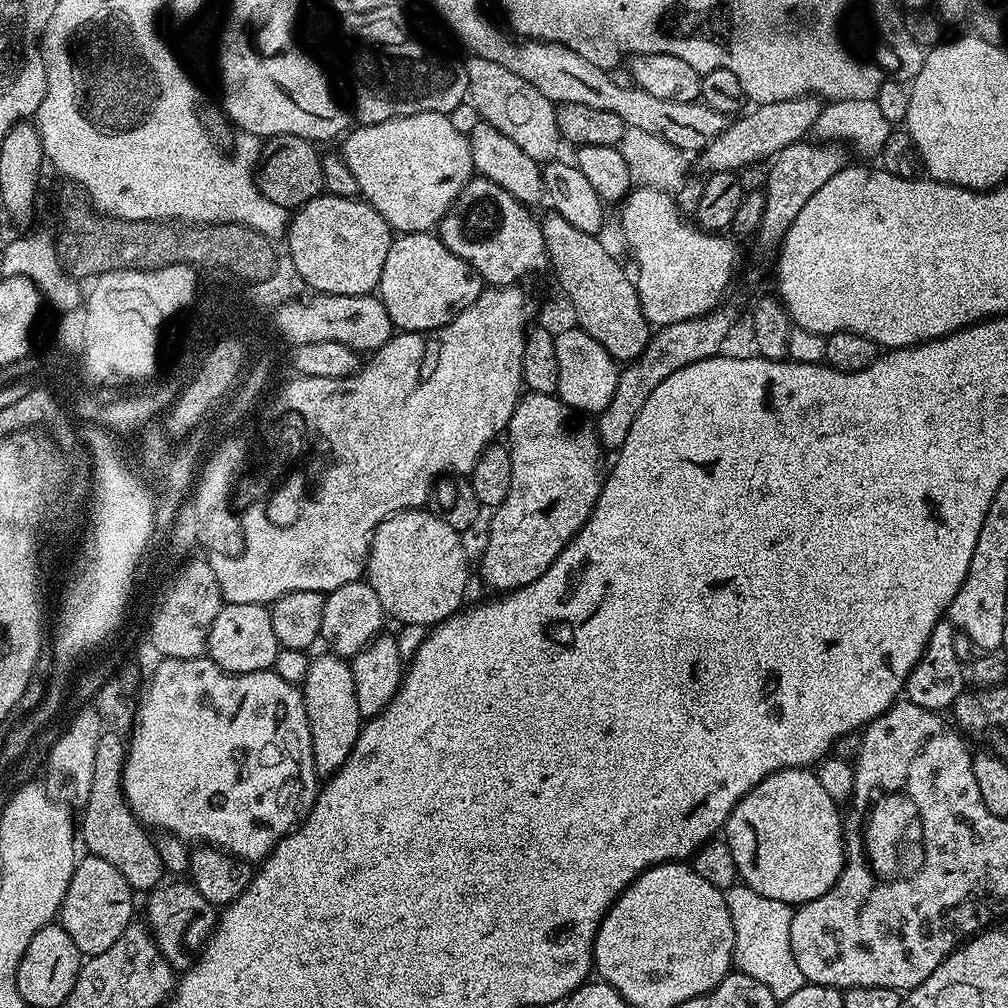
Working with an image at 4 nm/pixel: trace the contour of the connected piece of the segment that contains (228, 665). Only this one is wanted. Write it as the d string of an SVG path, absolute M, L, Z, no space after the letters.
M225 603L218 610L208 631L207 659L215 662L223 672L231 672L233 676L269 671L280 650L280 643L274 634L272 613L263 604Z

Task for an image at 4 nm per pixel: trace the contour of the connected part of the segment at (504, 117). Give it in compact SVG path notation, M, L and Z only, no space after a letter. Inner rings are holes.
M469 55L464 65L468 75L467 99L478 110L481 121L494 130L506 134L510 142L514 142L524 153L530 154L537 162L557 159L556 152L562 147L558 122L556 121L556 105L548 100L526 78L518 78L511 70L498 66L498 62L490 62L490 58Z

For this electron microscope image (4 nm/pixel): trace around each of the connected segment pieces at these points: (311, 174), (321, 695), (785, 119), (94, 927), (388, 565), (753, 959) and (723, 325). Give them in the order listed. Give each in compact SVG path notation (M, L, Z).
M278 134L267 137L260 150L260 159L256 165L255 178L258 190L270 202L278 202L278 206L295 210L310 202L315 196L324 192L322 178L321 153L316 152L317 145L306 138L298 138L294 134Z
M335 654L315 657L312 660L304 683L302 695L304 709L308 715L308 725L312 735L312 753L317 777L327 778L344 765L352 753L356 739L360 737L362 717L358 702L354 698L354 678L352 665L347 659Z
M815 95L799 96L796 100L775 100L769 104L757 104L751 109L753 112L745 111L737 115L729 123L728 128L722 130L722 134L718 134L704 147L698 156L700 164L705 168L705 173L711 174L736 172L741 170L740 168L748 168L751 164L758 163L759 160L767 161L786 146L801 143L811 133L821 107L821 101Z
M84 854L76 861L76 869L70 878L70 886L66 886L66 898L62 898L62 906L58 913L60 927L70 934L74 946L78 946L81 957L87 958L102 954L102 950L114 946L118 938L122 938L122 930L133 923L132 896L134 890L106 862L91 854Z
M405 508L402 512L393 512L376 527L372 535L372 545L368 548L367 584L378 596L383 611L404 624L435 626L459 611L465 603L463 600L464 591L468 588L468 556L464 553L463 542L460 541L461 533L450 526L443 515L435 516L428 511Z
M742 882L727 889L726 899L734 926L732 959L735 967L758 981L767 992L776 996L777 1001L790 998L790 994L802 990L806 981L790 950L793 905L778 902L778 898L762 898L762 894L750 890Z
M723 308L707 312L698 318L690 318L686 322L665 324L651 333L644 353L621 371L614 398L610 398L603 412L599 413L597 420L600 421L595 421L596 434L605 449L620 449L630 426L634 426L638 410L646 406L646 398L654 394L654 386L658 386L662 378L670 378L674 370L682 370L682 366L690 366L690 362L702 362L711 356L721 355L723 348L720 347L732 332L732 312L728 308Z

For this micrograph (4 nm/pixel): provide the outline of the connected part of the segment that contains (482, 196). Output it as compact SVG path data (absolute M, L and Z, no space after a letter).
M476 176L465 184L448 213L440 219L438 237L450 254L458 254L480 275L481 281L492 286L516 284L523 281L520 280L523 276L548 268L540 221L528 212L531 211L506 194L502 186Z

